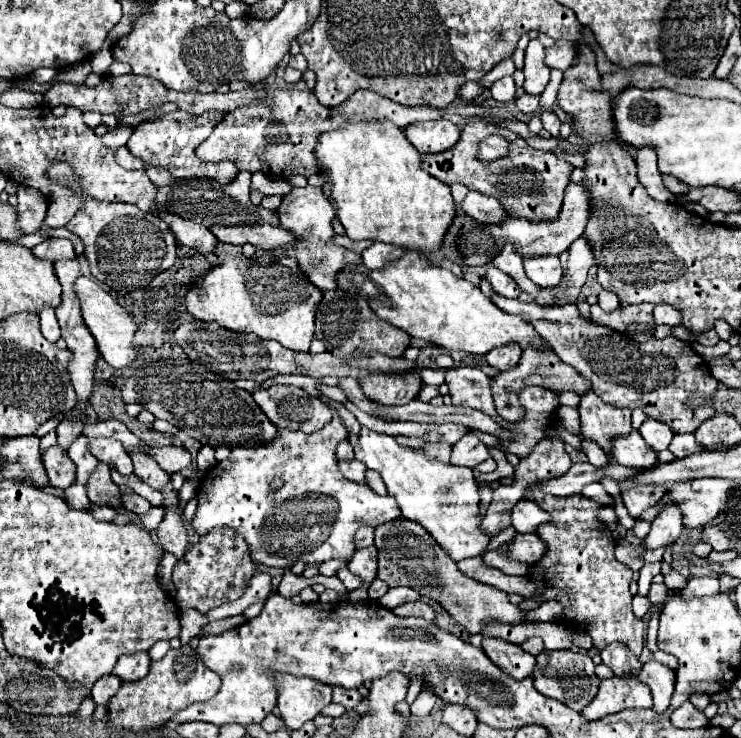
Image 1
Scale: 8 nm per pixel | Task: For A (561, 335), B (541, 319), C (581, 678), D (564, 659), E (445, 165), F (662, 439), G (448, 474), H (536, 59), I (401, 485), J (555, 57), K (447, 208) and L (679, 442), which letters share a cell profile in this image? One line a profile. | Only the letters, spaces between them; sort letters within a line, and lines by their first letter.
A B
C D
E
F
G I
H
J
K
L

